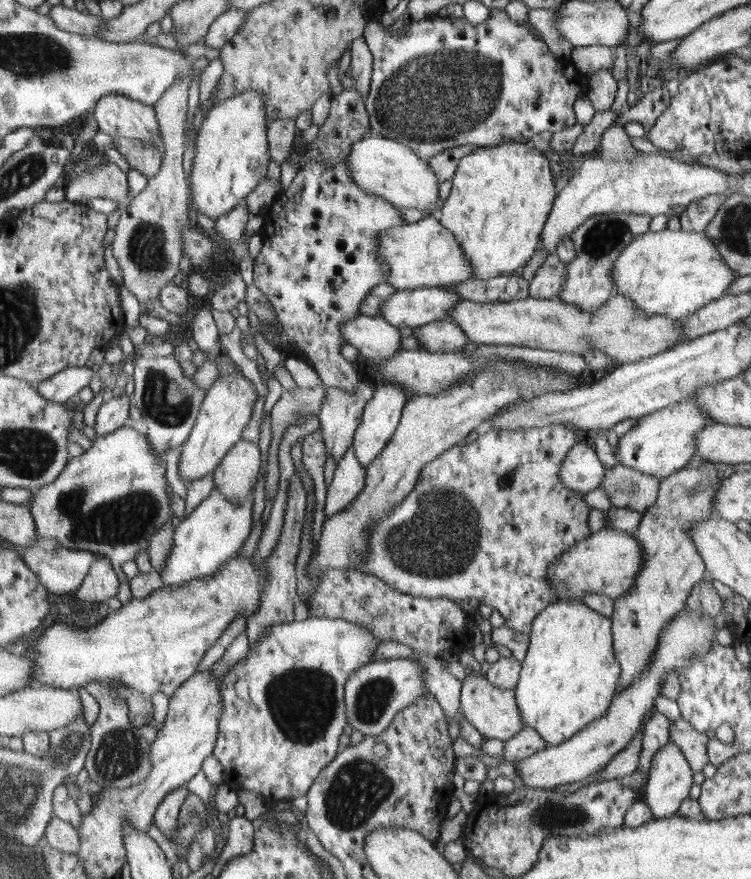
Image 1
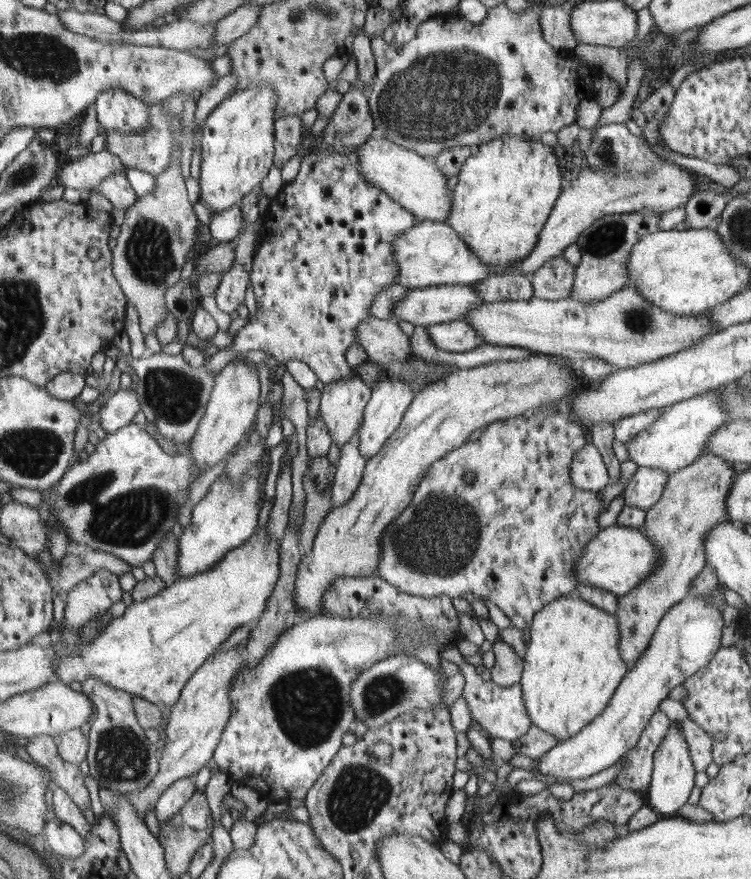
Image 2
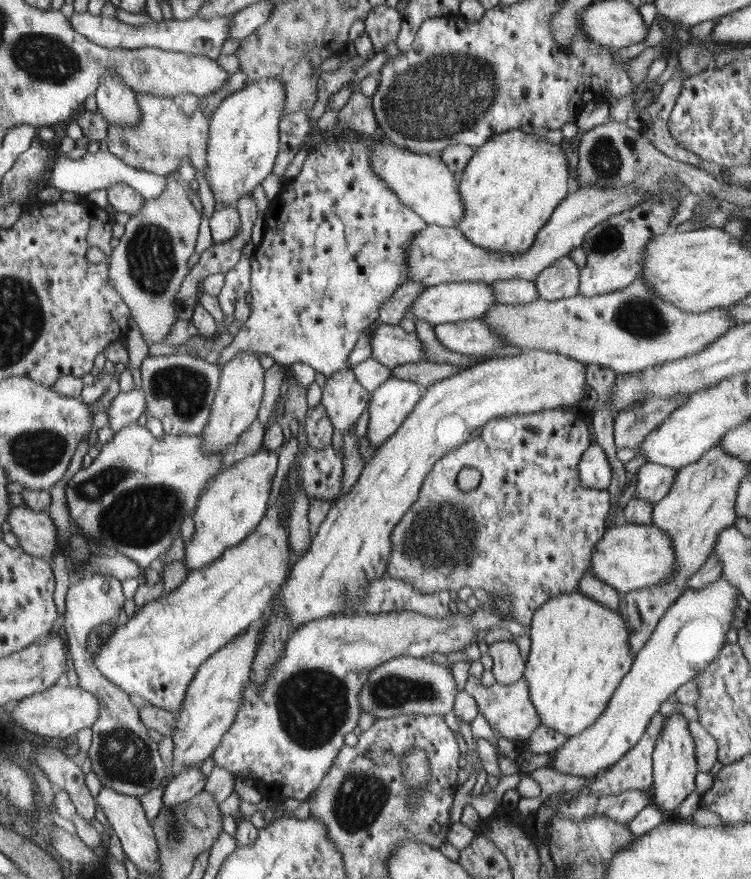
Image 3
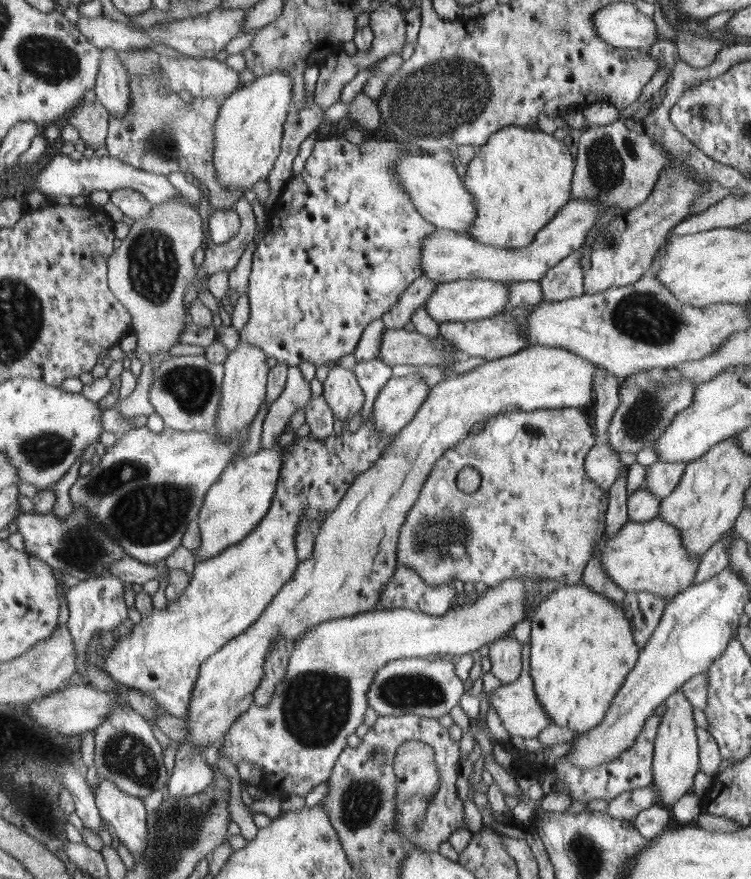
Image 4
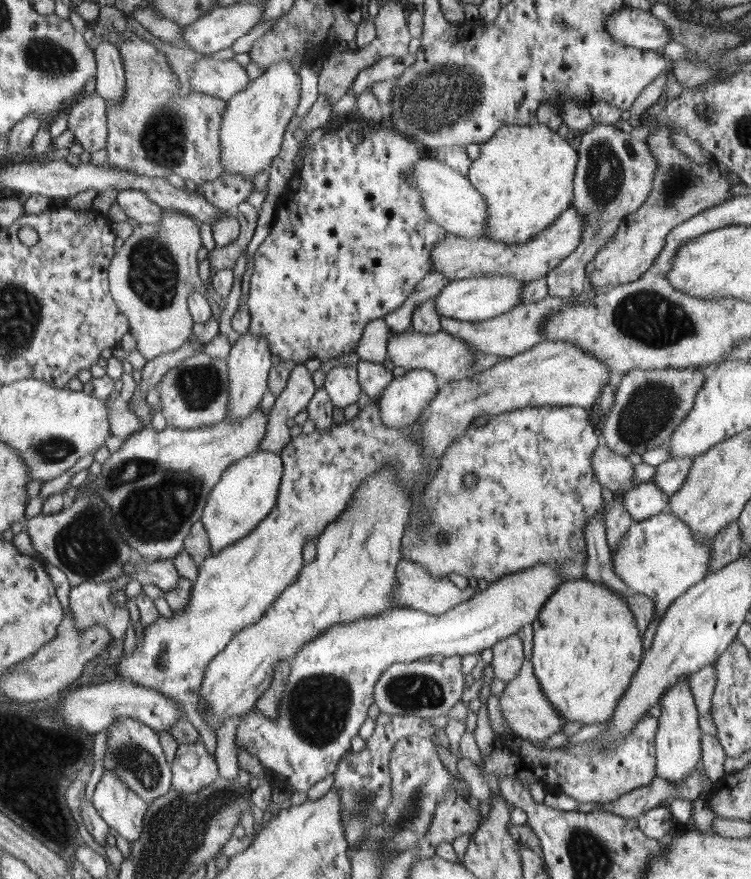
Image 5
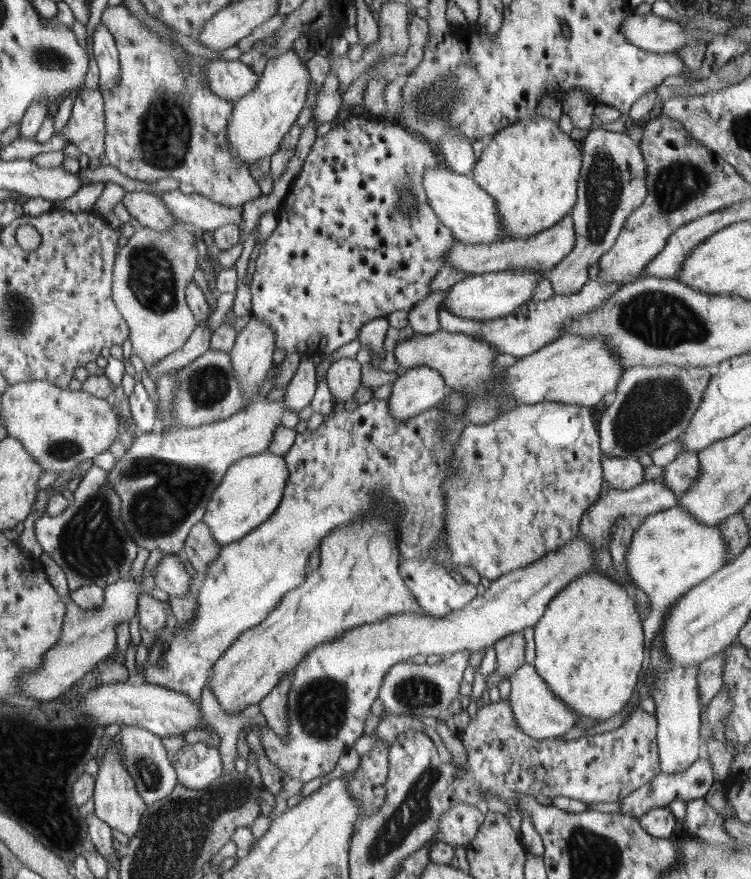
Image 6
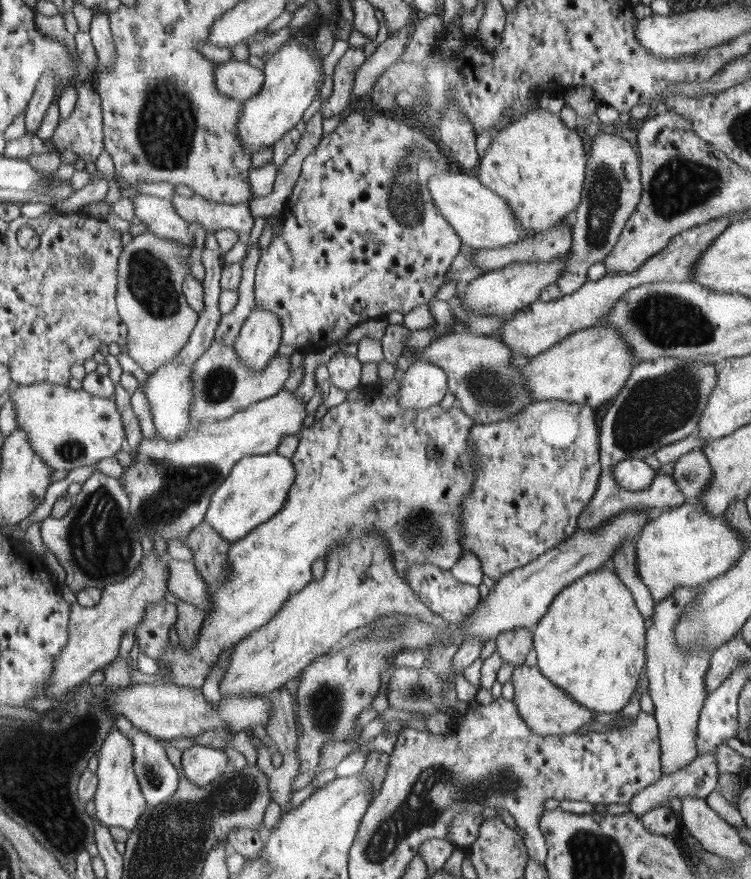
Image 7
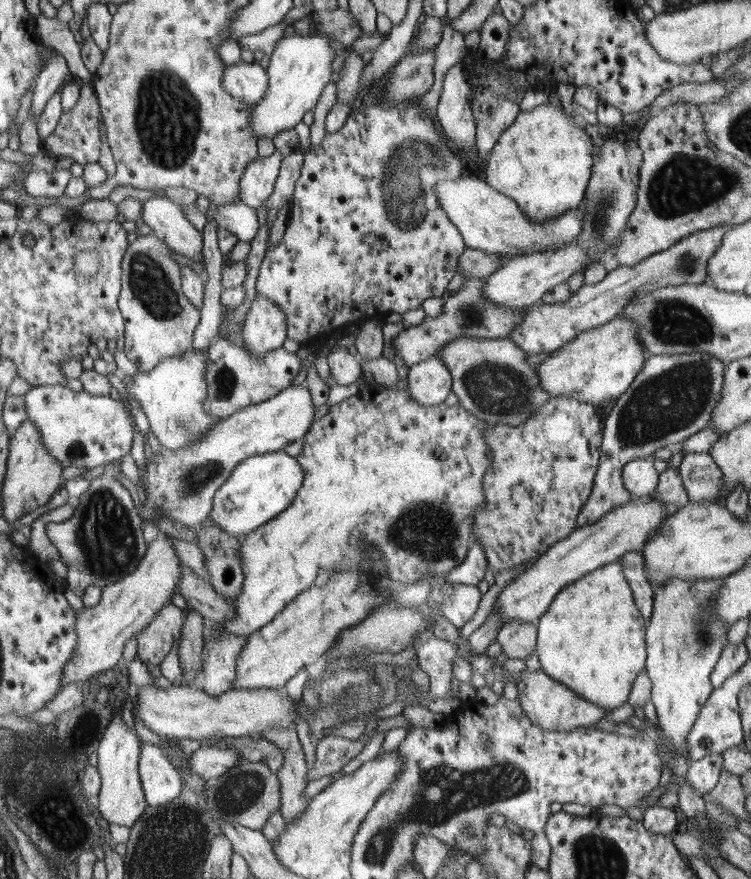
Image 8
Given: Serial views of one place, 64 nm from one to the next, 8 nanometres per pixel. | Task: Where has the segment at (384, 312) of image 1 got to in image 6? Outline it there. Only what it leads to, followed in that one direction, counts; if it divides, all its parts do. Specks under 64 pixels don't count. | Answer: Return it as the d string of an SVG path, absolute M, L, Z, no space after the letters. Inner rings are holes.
M506 270L506 272L485 273L469 276L454 284L448 292L442 308L452 312L454 316L469 318L476 321L490 321L492 319L506 317L518 311L526 305L534 296L534 289L546 274L530 272L530 270Z

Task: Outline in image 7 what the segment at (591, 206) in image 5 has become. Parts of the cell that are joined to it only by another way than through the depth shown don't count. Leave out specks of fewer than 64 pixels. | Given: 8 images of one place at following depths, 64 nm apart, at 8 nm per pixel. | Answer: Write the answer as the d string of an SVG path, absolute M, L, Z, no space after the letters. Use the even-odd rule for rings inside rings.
M615 132L598 133L592 141L592 149L589 152L588 169L586 170L586 181L581 197L581 204L574 210L572 216L574 217L573 224L573 245L569 260L562 273L556 281L556 285L562 291L563 295L570 295L579 290L587 281L587 272L590 266L603 261L603 259L613 251L614 246L620 238L622 229L629 219L629 216L634 212L642 194L641 185L641 170L639 163L639 153L634 152L634 148L626 139L618 137Z

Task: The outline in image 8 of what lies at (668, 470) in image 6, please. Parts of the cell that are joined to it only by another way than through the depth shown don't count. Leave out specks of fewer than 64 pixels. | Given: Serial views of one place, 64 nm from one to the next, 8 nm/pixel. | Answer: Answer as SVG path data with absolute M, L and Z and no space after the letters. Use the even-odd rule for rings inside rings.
M710 453L685 454L678 467L690 501L714 501L723 490L723 472Z

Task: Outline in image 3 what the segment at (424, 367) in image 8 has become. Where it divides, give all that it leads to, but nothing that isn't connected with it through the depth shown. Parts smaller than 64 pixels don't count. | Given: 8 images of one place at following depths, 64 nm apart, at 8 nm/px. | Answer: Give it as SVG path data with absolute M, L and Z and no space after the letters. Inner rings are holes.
M391 376L373 392L367 408L367 428L362 429L371 445L378 448L401 428L421 401L424 389L414 379Z

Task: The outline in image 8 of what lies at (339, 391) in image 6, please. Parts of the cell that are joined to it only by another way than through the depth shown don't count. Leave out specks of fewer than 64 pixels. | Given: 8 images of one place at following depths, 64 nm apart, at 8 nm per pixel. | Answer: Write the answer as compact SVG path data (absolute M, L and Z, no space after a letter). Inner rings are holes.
M338 348L332 350L327 355L327 363L335 384L340 386L350 386L361 382L362 370L358 356L352 355L348 348Z

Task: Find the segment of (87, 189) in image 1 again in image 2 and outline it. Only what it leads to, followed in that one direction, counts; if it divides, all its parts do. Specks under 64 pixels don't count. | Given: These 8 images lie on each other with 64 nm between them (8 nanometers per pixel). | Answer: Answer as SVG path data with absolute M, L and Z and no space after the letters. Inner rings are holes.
M115 172L90 190L65 189L63 199L71 203L86 202L92 193L104 195L113 204L113 208L118 208L118 210L128 210L137 204L140 197L130 186L125 174Z

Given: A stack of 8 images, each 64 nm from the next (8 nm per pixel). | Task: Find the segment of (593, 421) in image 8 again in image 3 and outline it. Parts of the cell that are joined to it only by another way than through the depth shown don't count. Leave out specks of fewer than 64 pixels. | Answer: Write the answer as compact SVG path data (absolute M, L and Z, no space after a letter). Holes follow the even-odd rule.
M551 409L531 414L512 414L506 418L488 421L482 427L479 437L470 438L433 465L432 471L421 486L418 501L405 513L403 520L393 530L390 540L391 562L387 566L386 576L406 581L416 590L426 594L441 590L459 591L463 586L470 586L473 590L484 588L492 598L508 599L511 602L512 619L530 627L533 613L549 598L579 588L581 578L585 576L591 558L593 558L594 547L598 545L608 527L606 518L612 505L608 489L598 490L587 487L583 485L579 477L579 462L582 461L583 454L587 452L590 445L592 445L592 438L590 438L590 430L588 430L586 422L580 416L576 416L572 410L564 412L560 409Z

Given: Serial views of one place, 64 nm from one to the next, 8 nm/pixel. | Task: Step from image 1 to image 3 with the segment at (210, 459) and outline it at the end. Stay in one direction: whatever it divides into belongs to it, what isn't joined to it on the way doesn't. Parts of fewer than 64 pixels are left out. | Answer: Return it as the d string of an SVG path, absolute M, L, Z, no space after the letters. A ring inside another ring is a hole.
M256 351L235 354L221 367L218 390L210 409L208 424L200 435L203 436L203 451L224 453L226 446L234 444L240 435L256 420L258 408L264 394L264 368L256 356Z

